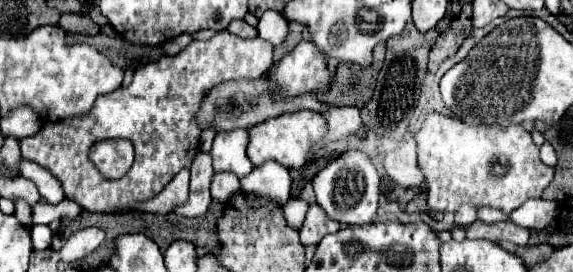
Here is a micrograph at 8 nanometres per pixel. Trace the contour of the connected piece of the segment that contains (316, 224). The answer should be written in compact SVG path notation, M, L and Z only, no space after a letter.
M311 204L309 210L307 210L307 216L305 216L305 222L303 222L303 228L301 228L301 244L305 248L309 246L315 246L317 242L321 242L323 236L327 234L333 234L341 228L339 222L331 220L321 206L317 204Z

